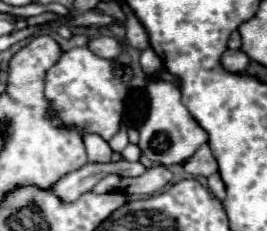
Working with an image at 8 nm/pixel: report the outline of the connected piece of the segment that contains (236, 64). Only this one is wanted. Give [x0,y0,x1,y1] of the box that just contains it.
[222,49,250,73]

